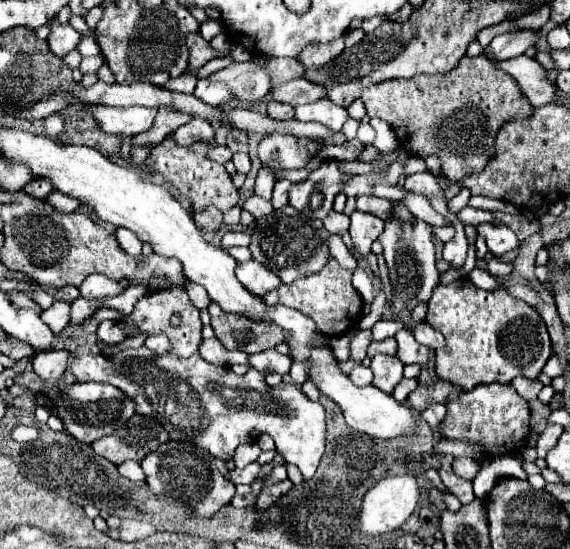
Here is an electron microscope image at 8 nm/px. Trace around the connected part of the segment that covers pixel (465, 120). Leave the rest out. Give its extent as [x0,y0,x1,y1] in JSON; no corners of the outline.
[362,55,534,181]

